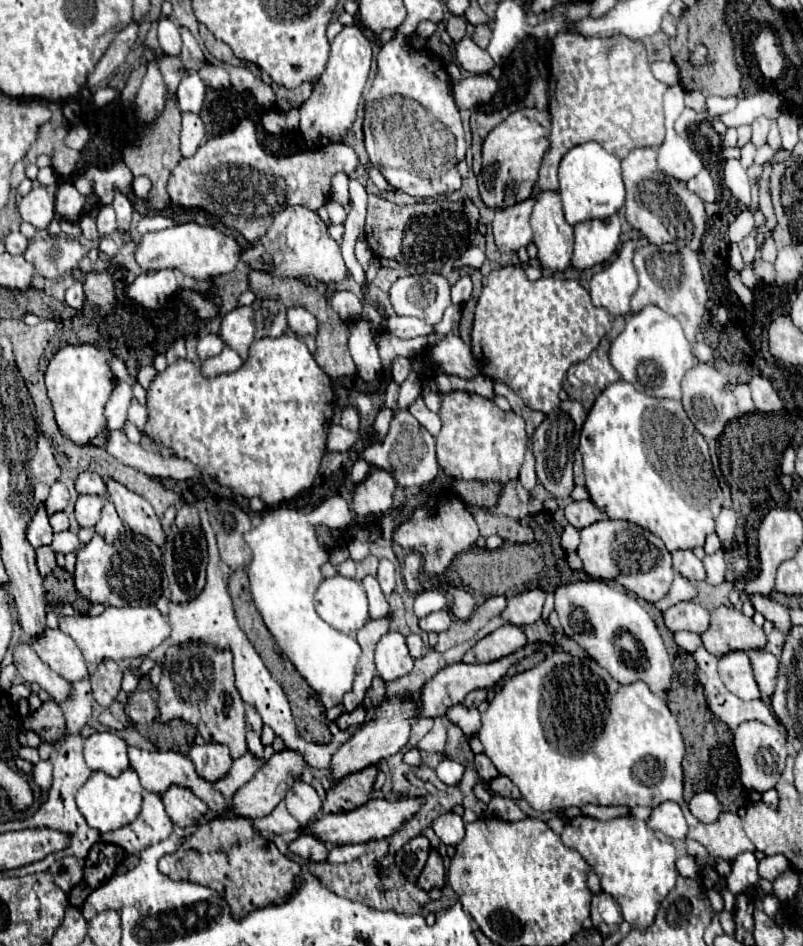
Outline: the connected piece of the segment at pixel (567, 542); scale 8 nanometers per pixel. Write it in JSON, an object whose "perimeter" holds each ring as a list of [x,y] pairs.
{"perimeter":[[[568,524],[568,526],[564,528],[564,532],[562,532],[562,548],[564,548],[566,552],[576,552],[578,544],[580,544],[578,530],[576,530],[574,526],[570,526],[570,524]]]}

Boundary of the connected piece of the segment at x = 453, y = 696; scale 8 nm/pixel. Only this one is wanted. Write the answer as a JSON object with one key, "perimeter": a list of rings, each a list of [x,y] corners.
{"perimeter":[[[532,644],[532,646],[526,646],[522,650],[518,650],[514,656],[506,656],[502,660],[496,660],[496,662],[490,662],[490,664],[466,664],[466,662],[456,662],[456,664],[450,664],[446,668],[442,668],[438,674],[434,674],[434,678],[430,678],[422,690],[418,692],[418,718],[436,718],[436,716],[444,716],[444,712],[462,702],[466,698],[468,692],[472,690],[478,690],[478,688],[492,688],[498,680],[504,678],[506,670],[510,664],[518,662],[520,658],[524,656],[530,656],[538,646]]]}

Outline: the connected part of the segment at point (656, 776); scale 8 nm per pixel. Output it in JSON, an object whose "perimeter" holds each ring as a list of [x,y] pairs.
{"perimeter":[[[554,650],[532,670],[506,680],[504,688],[482,714],[478,738],[484,746],[484,754],[498,772],[510,778],[520,788],[524,800],[538,812],[558,812],[560,808],[564,810],[570,806],[582,808],[584,804],[656,808],[658,804],[672,800],[678,802],[684,813],[689,826],[688,838],[704,844],[713,856],[732,860],[742,852],[756,852],[744,832],[744,822],[736,812],[722,812],[714,824],[704,826],[689,811],[683,799],[685,742],[677,715],[667,705],[667,694],[652,694],[642,682],[622,686],[590,658],[576,658],[562,650]]]}

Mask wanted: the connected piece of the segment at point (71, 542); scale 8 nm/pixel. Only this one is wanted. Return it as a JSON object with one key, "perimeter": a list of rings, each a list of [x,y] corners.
{"perimeter":[[[70,530],[54,534],[54,540],[52,540],[52,550],[54,550],[54,552],[68,554],[68,552],[76,552],[80,546],[82,546],[80,538],[78,538],[76,534],[72,534]]]}

